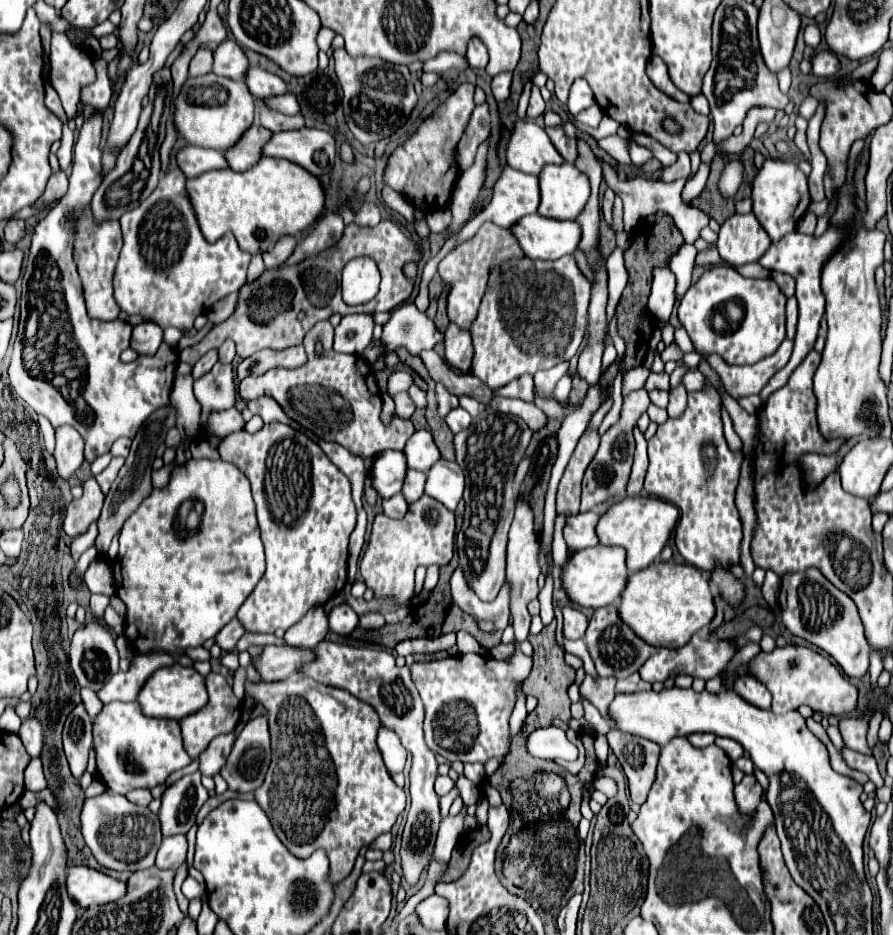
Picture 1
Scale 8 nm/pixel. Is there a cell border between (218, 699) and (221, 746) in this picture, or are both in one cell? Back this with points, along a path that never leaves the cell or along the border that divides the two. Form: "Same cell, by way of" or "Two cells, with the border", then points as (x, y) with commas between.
Two cells, with the border (198, 758), (199, 754), (217, 736), (234, 732)

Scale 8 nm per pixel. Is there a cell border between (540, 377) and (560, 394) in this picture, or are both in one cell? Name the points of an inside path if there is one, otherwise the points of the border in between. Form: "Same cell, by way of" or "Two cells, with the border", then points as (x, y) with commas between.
Two cells, with the border (553, 398), (555, 388), (557, 387), (559, 380), (565, 375), (565, 372), (568, 371)

